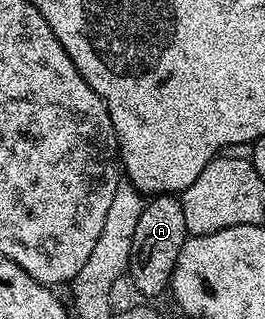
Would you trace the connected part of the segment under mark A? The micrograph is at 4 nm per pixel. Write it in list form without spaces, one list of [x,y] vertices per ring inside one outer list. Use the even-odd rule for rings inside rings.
[[[154,195],[144,204],[140,219],[137,220],[136,233],[132,238],[128,280],[143,293],[143,298],[154,299],[170,288],[170,280],[177,270],[177,256],[185,249],[188,238],[184,223],[184,207],[174,195]]]

